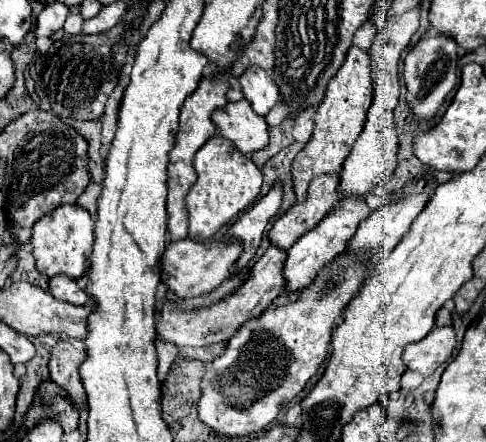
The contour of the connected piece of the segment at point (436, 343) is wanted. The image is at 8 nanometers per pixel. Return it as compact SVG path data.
M435 327L419 343L411 343L403 351L403 363L407 369L421 375L431 375L441 363L445 363L455 349L453 327Z

